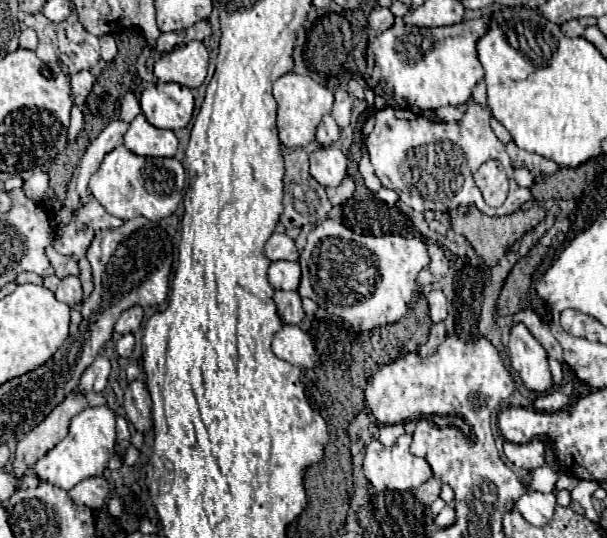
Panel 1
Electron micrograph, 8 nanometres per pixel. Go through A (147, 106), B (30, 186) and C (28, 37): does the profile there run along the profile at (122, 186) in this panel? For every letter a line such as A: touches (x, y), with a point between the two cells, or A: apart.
A: apart
B: apart
C: apart

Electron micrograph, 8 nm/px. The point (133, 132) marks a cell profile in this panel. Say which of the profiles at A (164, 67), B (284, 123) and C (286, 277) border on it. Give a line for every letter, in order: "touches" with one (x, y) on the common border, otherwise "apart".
A: apart
B: apart
C: apart

